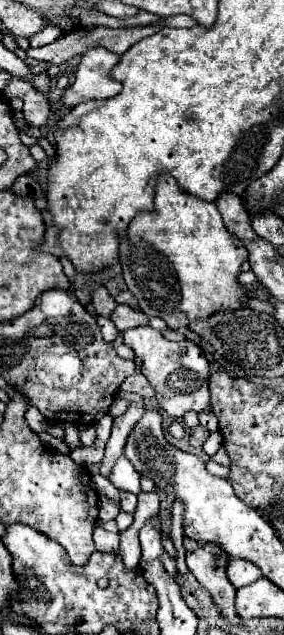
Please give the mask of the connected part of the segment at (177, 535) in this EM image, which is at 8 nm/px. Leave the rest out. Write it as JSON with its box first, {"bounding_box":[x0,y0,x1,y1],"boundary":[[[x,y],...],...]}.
{"bounding_box":[172,503,184,547],"boundary":[[[174,503],[174,509],[172,509],[172,539],[176,539],[176,547],[180,547],[184,535],[182,535],[182,507],[180,503]]]}

